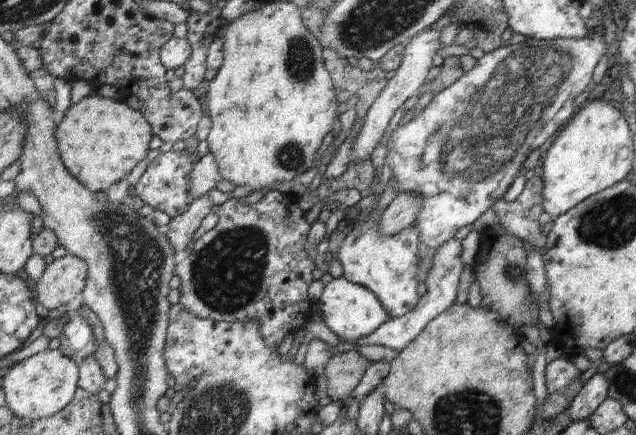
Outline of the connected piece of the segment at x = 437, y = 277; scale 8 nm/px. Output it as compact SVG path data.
M449 240L440 245L440 248L434 255L432 268L425 280L426 292L420 297L419 304L403 317L391 318L377 329L376 332L373 332L371 336L352 341L354 343L350 343L350 347L355 344L358 346L377 344L397 349L401 353L409 343L417 339L417 336L431 323L431 320L439 317L439 315L447 311L455 303L460 286L460 276L466 267L462 260L462 253L463 246L459 240Z

